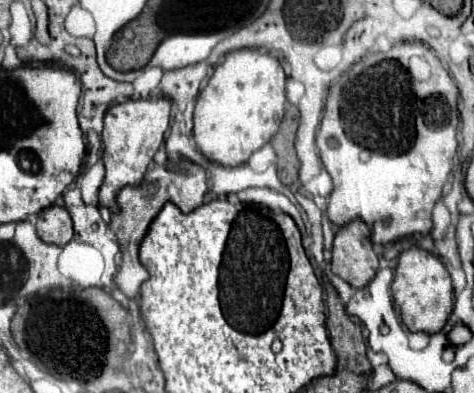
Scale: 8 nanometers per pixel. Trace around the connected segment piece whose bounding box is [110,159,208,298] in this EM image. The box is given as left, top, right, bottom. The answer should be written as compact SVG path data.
M182 159L180 167L182 170L178 170L174 164L168 164L168 166L154 164L146 172L142 184L122 188L116 198L120 212L112 214L112 222L110 222L110 228L122 246L122 266L120 266L120 272L116 274L116 286L128 298L136 298L140 294L142 282L148 278L146 268L138 260L138 248L140 248L140 242L144 240L152 220L162 210L162 206L166 202L174 202L180 210L194 210L200 204L204 204L204 194L208 192L208 172L202 166L194 164L192 160Z

